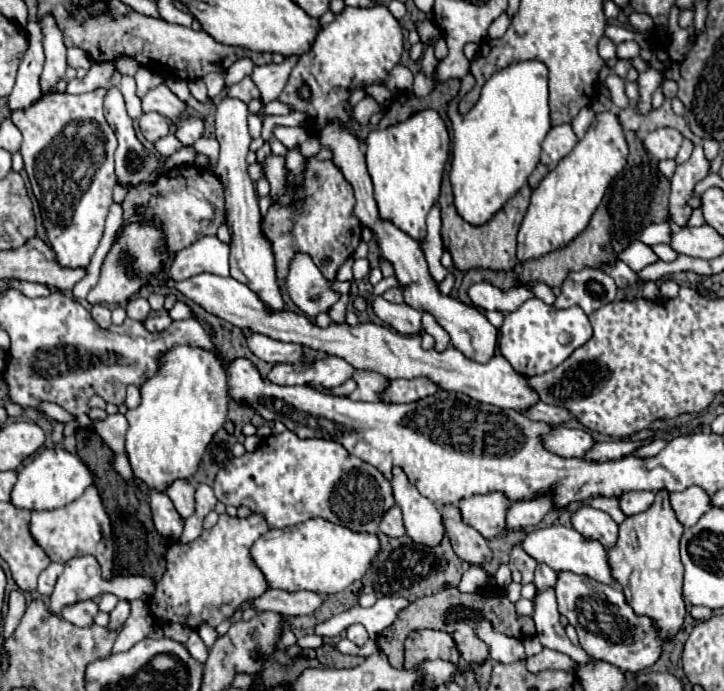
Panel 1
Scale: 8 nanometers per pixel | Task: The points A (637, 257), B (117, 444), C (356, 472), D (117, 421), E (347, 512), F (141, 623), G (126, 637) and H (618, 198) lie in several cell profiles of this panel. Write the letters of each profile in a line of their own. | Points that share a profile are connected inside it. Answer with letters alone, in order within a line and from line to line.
A
B D
C E
F G
H

